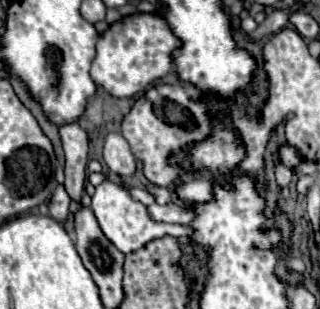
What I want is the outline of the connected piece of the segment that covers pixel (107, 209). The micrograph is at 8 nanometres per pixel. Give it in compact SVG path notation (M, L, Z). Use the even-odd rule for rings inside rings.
M104 181L96 187L96 193L92 195L92 205L90 209L94 211L98 225L102 229L102 233L106 235L106 239L124 255L142 249L146 243L150 243L152 239L164 237L164 235L172 235L172 237L180 237L180 235L190 235L192 229L186 225L170 225L170 223L156 223L148 217L148 211L142 203L134 201L128 193L126 187L112 183L112 181Z

